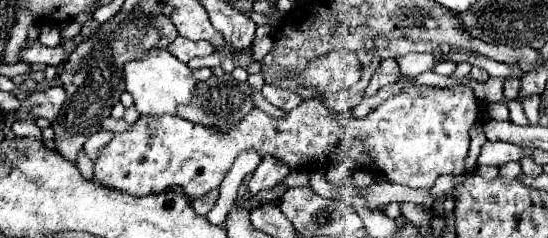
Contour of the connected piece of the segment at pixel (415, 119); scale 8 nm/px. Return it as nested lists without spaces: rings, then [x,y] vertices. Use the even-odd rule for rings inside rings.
[[[465,84],[453,88],[407,86],[389,100],[385,100],[383,106],[377,106],[363,120],[346,120],[345,126],[335,119],[335,115],[331,114],[331,110],[327,110],[323,100],[319,98],[305,100],[301,106],[287,112],[283,120],[273,120],[259,108],[253,108],[243,118],[243,122],[239,122],[229,132],[219,132],[215,128],[191,124],[179,116],[159,116],[159,120],[151,120],[151,116],[139,116],[131,132],[123,132],[123,136],[115,136],[109,144],[99,148],[99,156],[93,162],[93,182],[105,188],[117,188],[119,192],[127,194],[159,194],[179,186],[191,200],[197,200],[199,196],[205,196],[209,190],[219,188],[227,170],[233,166],[235,156],[241,150],[255,150],[261,156],[277,156],[283,162],[287,162],[293,170],[301,172],[337,166],[343,158],[351,158],[353,162],[379,172],[389,182],[409,188],[431,188],[441,174],[465,174],[465,158],[469,152],[469,128],[475,120],[479,120],[479,102],[473,90]]]

